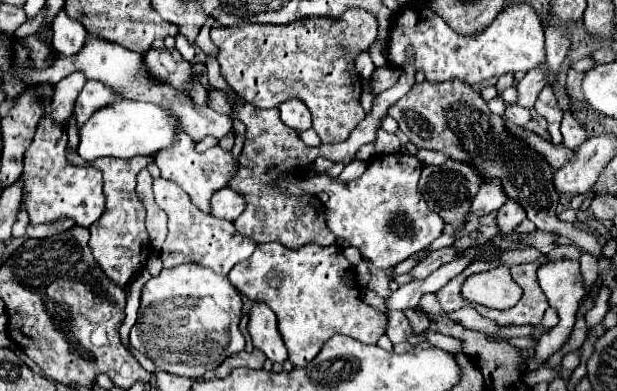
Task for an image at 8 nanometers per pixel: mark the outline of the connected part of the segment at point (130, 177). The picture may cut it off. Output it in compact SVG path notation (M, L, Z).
M134 156L128 160L103 157L94 160L92 164L104 172L104 194L106 194L106 210L98 222L90 226L92 238L90 248L102 270L114 284L126 288L130 280L146 266L150 256L150 238L144 226L146 208L136 196L136 174L154 162L152 156Z

